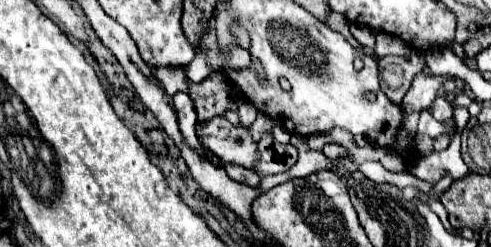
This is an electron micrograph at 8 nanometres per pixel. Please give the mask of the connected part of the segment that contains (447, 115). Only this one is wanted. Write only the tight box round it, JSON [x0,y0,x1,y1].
[433,97,453,122]

